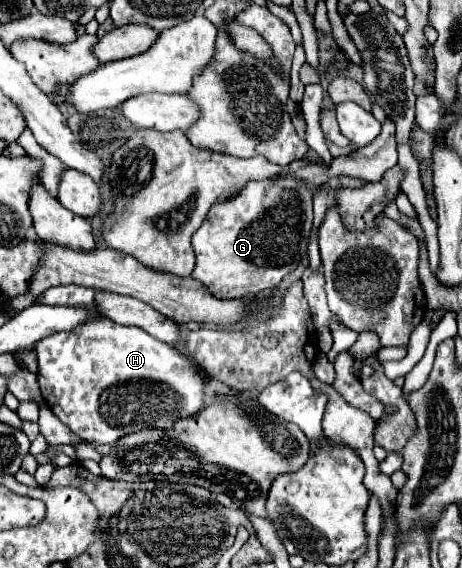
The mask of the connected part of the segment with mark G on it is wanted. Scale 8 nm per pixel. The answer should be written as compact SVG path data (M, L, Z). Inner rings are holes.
M387 120L373 144L347 158L333 158L329 170L323 168L323 164L301 158L293 160L287 166L287 172L273 180L249 180L235 196L215 202L199 230L193 234L191 244L197 264L191 276L205 284L215 298L237 298L273 288L283 276L293 272L307 254L309 234L313 230L313 194L319 184L335 182L339 174L379 182L395 164L395 124Z

